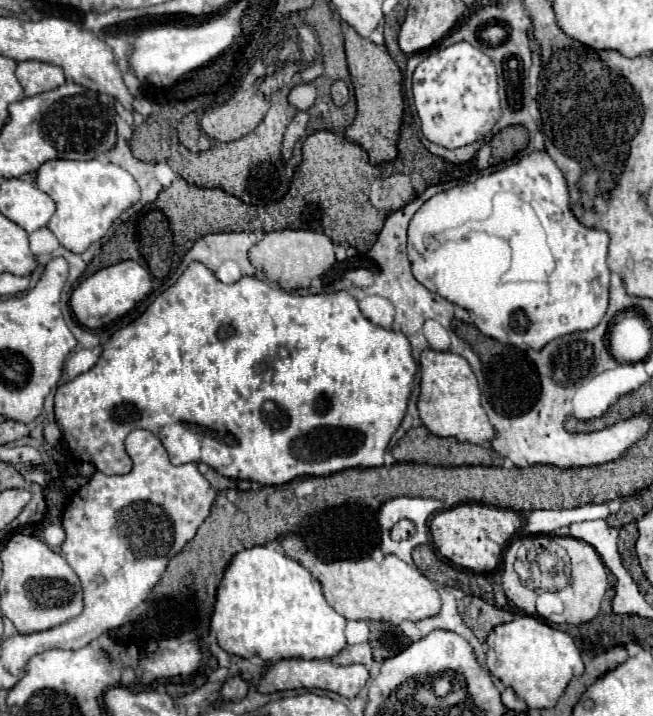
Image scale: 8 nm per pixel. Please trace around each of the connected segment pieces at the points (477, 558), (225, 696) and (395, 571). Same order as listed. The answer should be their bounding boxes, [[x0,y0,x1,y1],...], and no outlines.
[[430,504,520,572],[220,676,248,700],[278,536,442,626]]

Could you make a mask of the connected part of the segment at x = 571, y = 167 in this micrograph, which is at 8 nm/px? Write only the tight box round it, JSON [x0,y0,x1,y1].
[546,142,582,186]

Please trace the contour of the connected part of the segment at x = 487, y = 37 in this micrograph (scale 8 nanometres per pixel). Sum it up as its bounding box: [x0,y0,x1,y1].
[480,22,508,45]

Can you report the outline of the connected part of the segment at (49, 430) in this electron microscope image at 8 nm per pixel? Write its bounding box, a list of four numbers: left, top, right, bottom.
[44,420,62,446]

